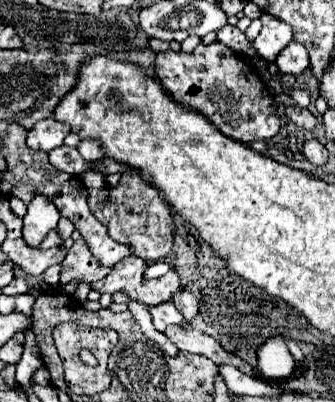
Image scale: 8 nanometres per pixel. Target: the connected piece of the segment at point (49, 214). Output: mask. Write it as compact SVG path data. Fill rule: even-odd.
M35 196L27 206L27 214L23 216L23 238L29 246L39 246L39 242L57 228L61 214L55 204L47 196Z

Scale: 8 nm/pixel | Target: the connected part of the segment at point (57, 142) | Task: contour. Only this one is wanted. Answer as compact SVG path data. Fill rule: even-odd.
M55 118L39 120L27 134L27 146L31 150L49 152L49 150L61 146L69 132L71 132L69 124L65 124L65 122L57 122Z

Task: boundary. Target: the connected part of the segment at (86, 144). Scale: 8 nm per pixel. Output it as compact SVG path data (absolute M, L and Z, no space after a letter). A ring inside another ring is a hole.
M83 140L77 148L79 148L79 154L89 162L103 158L103 152L101 152L101 146L97 140Z

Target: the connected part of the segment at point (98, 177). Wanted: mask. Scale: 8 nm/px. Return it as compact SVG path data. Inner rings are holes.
M93 170L83 172L83 174L81 174L81 180L83 180L83 184L85 184L87 188L99 188L99 186L105 186L105 176L103 176L101 172L93 172Z

